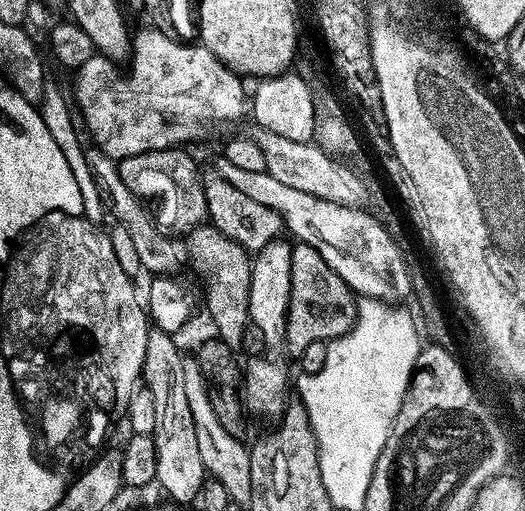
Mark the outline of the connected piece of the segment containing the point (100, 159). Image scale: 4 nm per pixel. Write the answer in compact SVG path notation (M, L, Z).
M92 142L87 143L83 147L83 152L84 160L94 174L97 184L110 195L110 204L115 216L113 219L119 224L124 224L131 239L133 239L133 244L135 244L143 271L145 273L152 272L151 275L154 276L173 275L175 273L173 271L178 266L176 248L171 241L173 239L167 233L160 231L149 211L147 214L144 210L145 205L141 202L140 198L135 196L129 190L129 187L126 186L125 182L123 182L117 161L107 156L100 147Z

